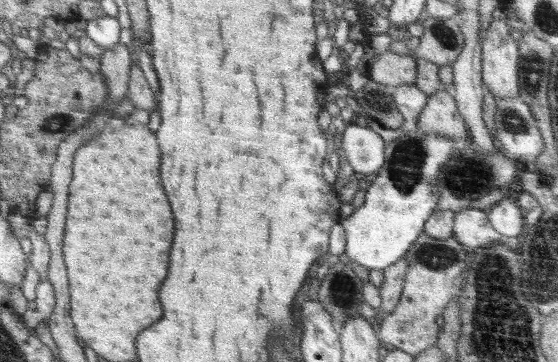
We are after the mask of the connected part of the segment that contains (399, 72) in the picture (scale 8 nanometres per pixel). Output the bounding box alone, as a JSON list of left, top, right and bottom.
[368,50,417,88]

